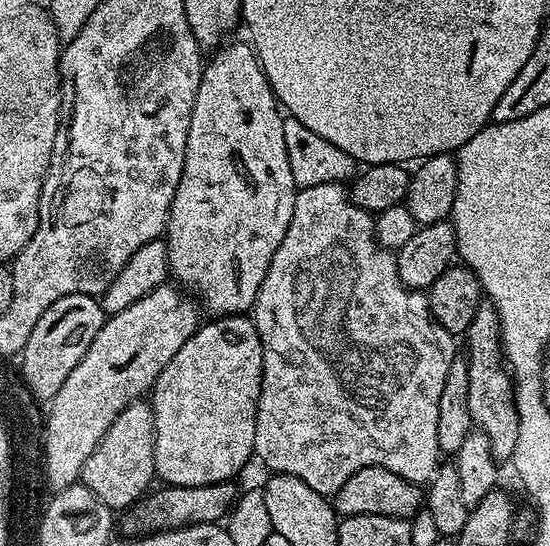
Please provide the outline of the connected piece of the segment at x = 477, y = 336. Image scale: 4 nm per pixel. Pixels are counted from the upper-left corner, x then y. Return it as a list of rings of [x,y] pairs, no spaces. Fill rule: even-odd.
[[[483,304],[478,307],[476,316],[465,332],[464,341],[466,341],[467,348],[470,349],[466,367],[468,368],[468,412],[470,413],[471,423],[486,437],[486,443],[490,445],[490,451],[495,460],[502,464],[509,463],[514,457],[516,436],[520,432],[520,420],[518,419],[516,400],[514,399],[514,380],[511,378],[509,369],[502,357],[500,320],[493,306]]]

